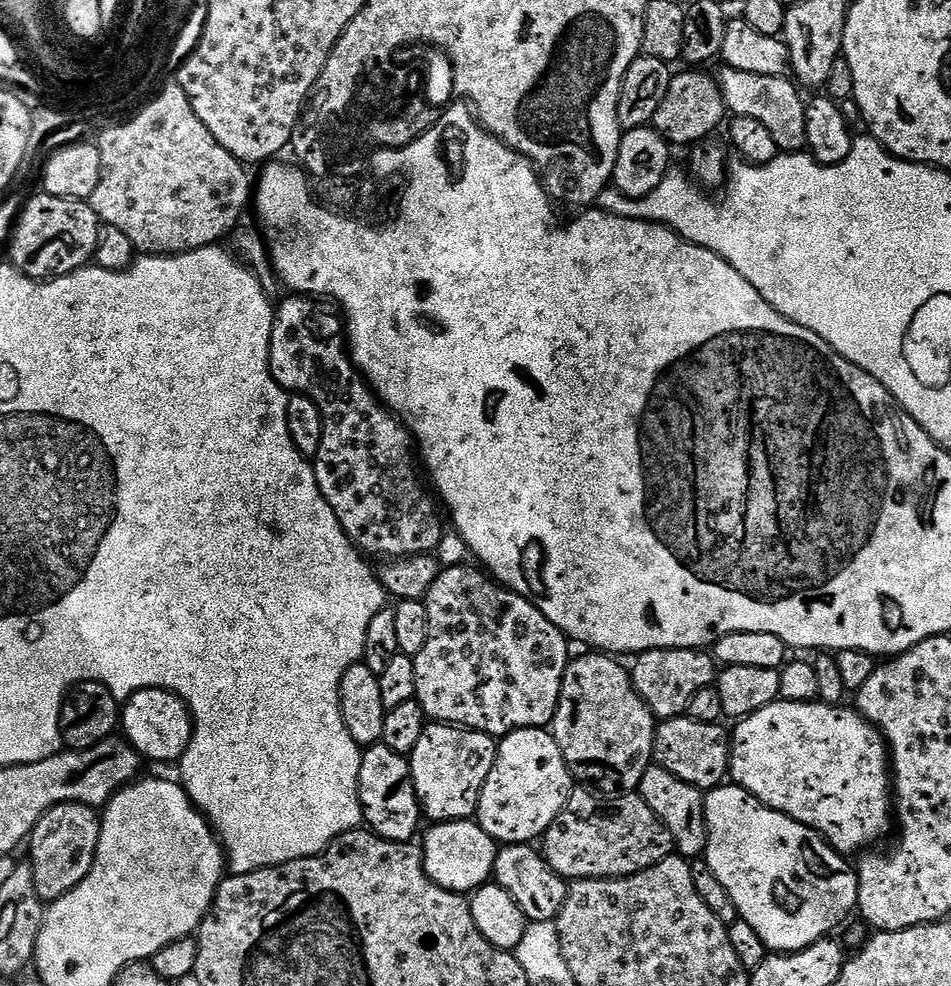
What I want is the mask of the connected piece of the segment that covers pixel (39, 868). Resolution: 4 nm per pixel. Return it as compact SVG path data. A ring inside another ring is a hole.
M56 804L36 823L30 837L30 863L41 900L51 902L62 898L90 874L100 841L101 819L97 809L85 804Z

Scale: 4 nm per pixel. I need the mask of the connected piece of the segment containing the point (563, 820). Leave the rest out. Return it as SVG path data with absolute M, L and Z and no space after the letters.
M580 786L542 837L542 855L558 875L574 880L633 876L673 855L670 830L639 794L601 794Z

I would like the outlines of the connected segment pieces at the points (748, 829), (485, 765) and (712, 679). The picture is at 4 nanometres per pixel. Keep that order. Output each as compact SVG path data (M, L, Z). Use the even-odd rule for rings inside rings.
M725 782L705 795L704 809L708 823L706 859L714 878L726 886L726 894L734 898L739 919L750 922L764 945L776 954L797 952L814 942L831 937L832 932L851 912L857 911L857 869L847 864L823 836L802 822L768 808L735 782Z
M439 722L429 723L418 746L414 746L410 757L412 781L420 807L429 821L471 820L482 794L482 786L496 761L498 744L484 732L473 732Z
M655 648L641 652L630 664L632 681L646 706L656 715L657 721L673 720L687 713L690 698L698 690L711 688L716 683L718 665L707 651L698 648Z

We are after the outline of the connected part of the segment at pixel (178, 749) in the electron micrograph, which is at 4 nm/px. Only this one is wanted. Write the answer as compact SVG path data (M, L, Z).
M143 688L122 704L122 736L145 761L178 762L192 747L192 711L182 697L166 688Z

